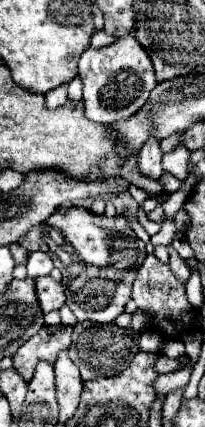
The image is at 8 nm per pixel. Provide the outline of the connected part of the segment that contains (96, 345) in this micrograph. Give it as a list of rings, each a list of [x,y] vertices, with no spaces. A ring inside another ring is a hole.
[[[77,322],[73,328],[69,358],[79,366],[81,378],[93,380],[99,376],[117,376],[121,374],[129,362],[139,352],[139,332],[131,328],[121,328],[117,324],[93,324],[93,322]]]

